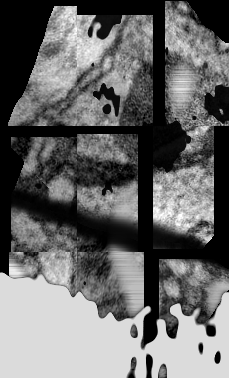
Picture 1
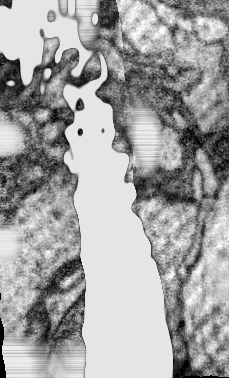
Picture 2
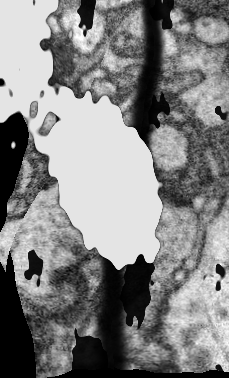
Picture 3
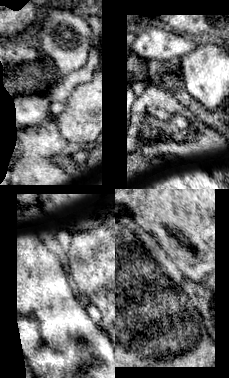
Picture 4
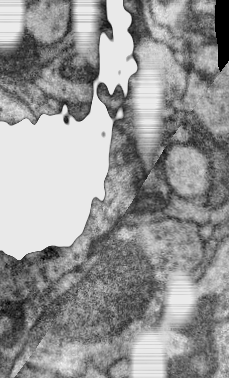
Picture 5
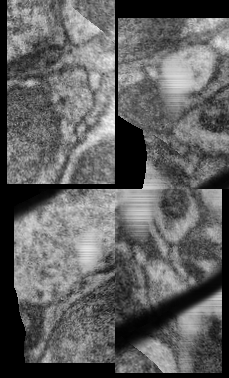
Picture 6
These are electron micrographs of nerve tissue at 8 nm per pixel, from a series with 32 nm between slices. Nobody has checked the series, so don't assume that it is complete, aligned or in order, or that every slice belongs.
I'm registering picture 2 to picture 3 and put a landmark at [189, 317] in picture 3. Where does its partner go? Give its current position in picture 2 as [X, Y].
[192, 312]

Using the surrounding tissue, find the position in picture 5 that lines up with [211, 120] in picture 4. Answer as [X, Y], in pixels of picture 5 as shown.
[46, 56]

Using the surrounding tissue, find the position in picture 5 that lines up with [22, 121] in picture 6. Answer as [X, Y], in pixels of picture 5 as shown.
[114, 276]

